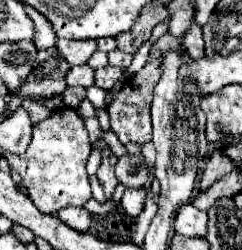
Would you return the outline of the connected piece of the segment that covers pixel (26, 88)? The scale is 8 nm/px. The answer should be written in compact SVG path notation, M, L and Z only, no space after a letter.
M56 47L38 51L34 71L30 73L28 81L20 87L18 95L26 97L52 97L66 89L64 75L68 73L70 65L60 57L60 51Z

